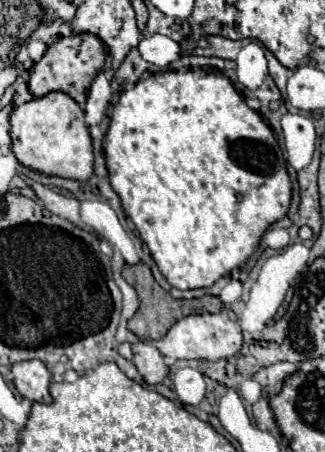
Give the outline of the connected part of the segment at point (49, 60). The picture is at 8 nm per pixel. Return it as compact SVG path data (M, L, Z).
M76 33L72 37L60 37L48 47L44 57L30 69L30 81L28 81L30 91L34 97L44 97L52 91L62 91L70 95L76 103L84 105L96 73L104 67L104 59L106 59L106 47L96 35Z

